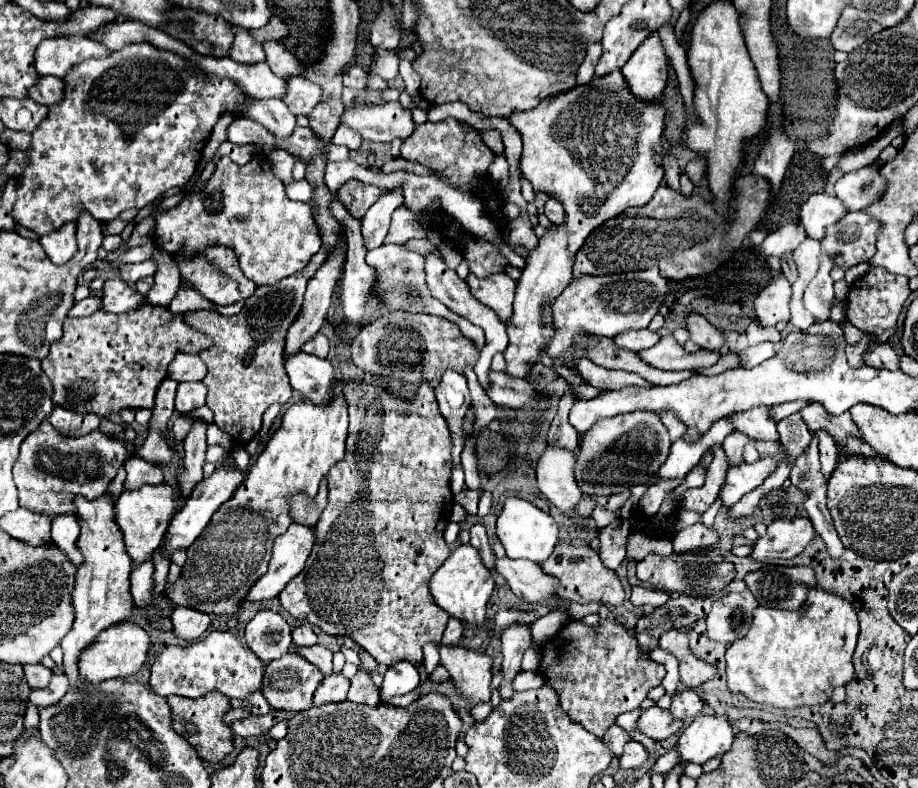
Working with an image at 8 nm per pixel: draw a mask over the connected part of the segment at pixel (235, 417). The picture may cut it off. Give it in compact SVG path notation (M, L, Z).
M320 249L312 257L312 261L296 275L284 277L274 285L256 287L256 291L244 301L244 307L238 315L222 317L216 311L208 311L208 309L206 311L188 311L188 315L186 315L186 321L192 327L206 331L214 339L214 345L200 353L202 361L208 367L208 375L204 377L204 385L208 387L206 405L214 411L214 423L222 431L230 433L234 437L234 441L240 445L246 445L260 431L262 415L272 403L284 405L292 397L292 387L288 383L288 375L284 369L284 337L286 337L286 331L290 327L290 321L296 321L296 315L300 315L300 311L302 311L302 299L304 299L308 279L312 279L314 271L320 267L320 263L324 263L324 259L326 259L326 251Z

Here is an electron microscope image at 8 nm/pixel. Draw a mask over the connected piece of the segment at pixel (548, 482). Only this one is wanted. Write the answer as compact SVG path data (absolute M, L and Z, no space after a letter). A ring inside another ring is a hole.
M546 445L546 451L536 467L538 487L562 515L574 521L574 525L588 527L588 521L574 513L574 507L582 499L582 491L572 471L574 463L576 463L576 455L572 451Z

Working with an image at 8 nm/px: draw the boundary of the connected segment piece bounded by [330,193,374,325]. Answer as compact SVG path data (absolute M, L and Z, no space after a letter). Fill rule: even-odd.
M332 193L332 205L330 205L334 217L344 225L344 235L348 239L348 257L346 257L346 267L344 267L344 283L340 283L340 289L334 297L334 301L340 301L342 307L344 307L344 315L346 315L346 321L348 323L358 323L358 319L364 317L364 311L366 311L366 303L368 303L368 293L372 291L374 287L374 269L366 265L364 257L366 257L366 249L362 245L362 235L360 235L360 221L354 219L340 203L338 203L338 197L336 193Z

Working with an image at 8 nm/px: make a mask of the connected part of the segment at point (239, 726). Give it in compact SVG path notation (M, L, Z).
M272 709L268 715L250 715L244 720L236 720L231 724L231 729L238 737L258 737L258 735L266 733L278 721L288 719L288 717L290 717L290 713L286 713L286 711L274 711Z

